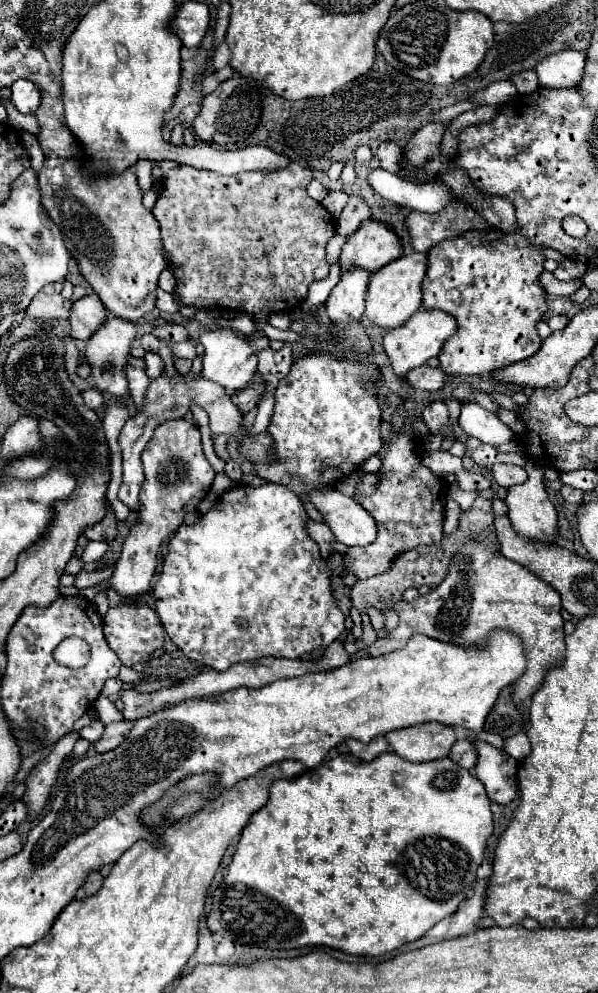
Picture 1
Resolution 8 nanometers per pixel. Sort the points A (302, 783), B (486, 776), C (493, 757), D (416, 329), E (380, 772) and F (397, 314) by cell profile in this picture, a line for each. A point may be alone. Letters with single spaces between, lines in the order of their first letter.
A E
B C
D
F

